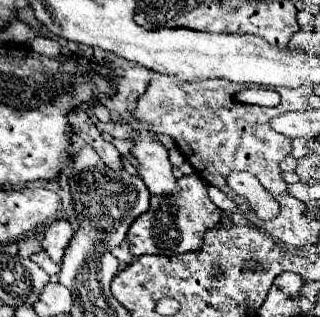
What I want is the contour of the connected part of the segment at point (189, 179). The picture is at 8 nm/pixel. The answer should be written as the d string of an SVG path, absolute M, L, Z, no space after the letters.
M185 175L179 179L181 193L177 195L151 195L151 207L129 227L127 239L131 243L131 253L135 257L155 253L155 255L181 255L197 251L203 243L205 229L215 227L221 221L221 211L207 197L207 183L197 175Z

